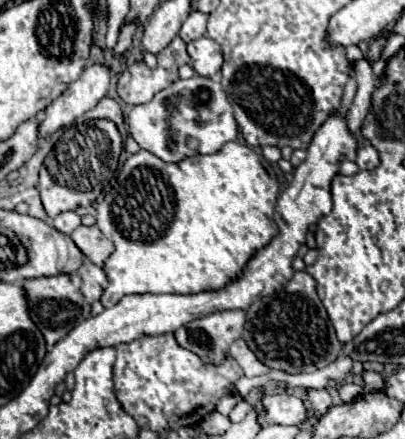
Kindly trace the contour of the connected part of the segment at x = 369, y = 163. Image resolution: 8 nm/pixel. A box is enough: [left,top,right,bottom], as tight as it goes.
[356,145,380,169]

